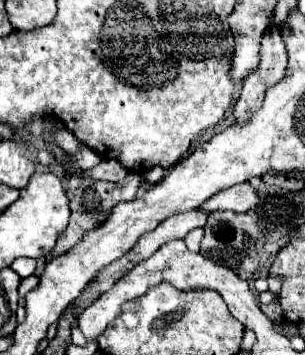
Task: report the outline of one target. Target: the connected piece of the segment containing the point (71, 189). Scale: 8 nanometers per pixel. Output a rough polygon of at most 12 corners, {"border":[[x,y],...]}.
{"border":[[141,175],[123,181],[71,177],[71,219],[51,257],[101,227],[121,201],[133,201]]}

